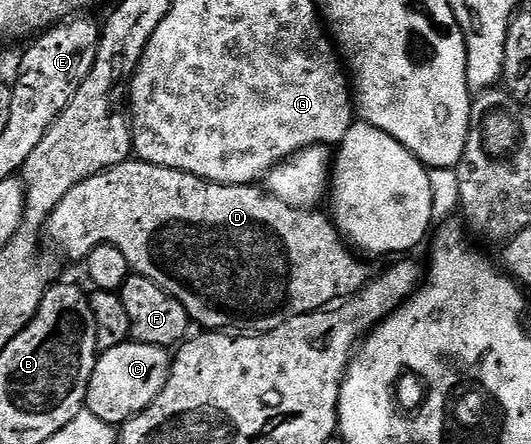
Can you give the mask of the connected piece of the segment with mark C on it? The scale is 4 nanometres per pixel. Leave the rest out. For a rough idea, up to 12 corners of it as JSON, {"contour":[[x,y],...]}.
{"contour":[[100,351],[85,409],[120,427],[163,392],[173,354]]}

